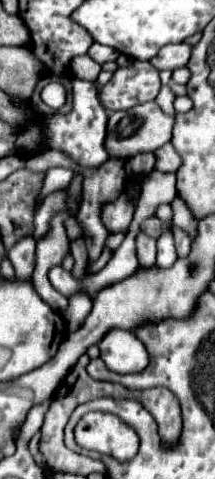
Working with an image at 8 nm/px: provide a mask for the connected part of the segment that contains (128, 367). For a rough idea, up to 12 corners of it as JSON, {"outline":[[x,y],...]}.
{"outline":[[114,328],[98,348],[116,374],[138,374],[150,362],[134,332]]}

